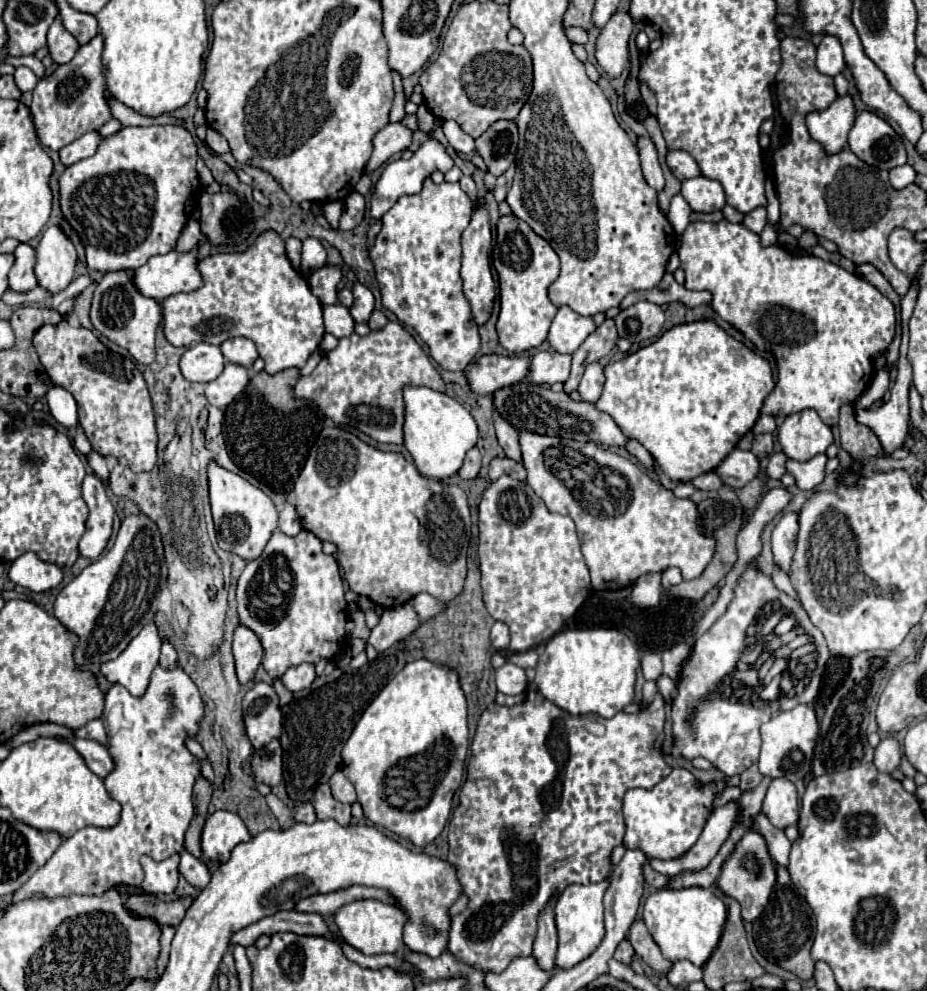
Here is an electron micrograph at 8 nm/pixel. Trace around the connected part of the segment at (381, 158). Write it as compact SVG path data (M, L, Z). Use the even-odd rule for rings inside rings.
M387 124L383 130L379 130L373 138L373 154L371 160L365 166L365 172L371 174L379 166L383 166L389 158L395 154L407 150L411 146L411 130L403 124Z

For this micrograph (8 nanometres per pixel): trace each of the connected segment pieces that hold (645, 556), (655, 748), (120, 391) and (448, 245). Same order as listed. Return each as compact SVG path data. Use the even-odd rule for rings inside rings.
M521 434L527 484L551 512L573 518L595 590L619 590L639 576L675 566L685 580L703 574L715 556L715 538L701 534L697 504L677 498L631 460L595 442Z
M531 684L525 690L525 700L515 704L515 706L499 706L499 704L489 704L485 708L485 712L479 718L477 724L477 732L471 744L471 758L469 758L469 766L467 766L467 782L461 790L459 796L459 806L453 812L451 824L449 824L449 862L457 872L457 880L463 888L463 894L469 898L467 908L453 916L451 920L451 930L449 930L449 950L461 958L463 962L487 972L503 972L511 960L519 958L519 956L529 956L531 954L531 946L533 940L537 936L537 920L539 914L547 908L547 904L557 898L569 884L573 882L581 882L581 874L579 870L589 870L591 866L601 866L597 864L597 858L587 858L587 854L583 854L583 850L613 850L615 846L619 846L623 842L625 836L625 822L623 822L623 814L621 814L621 804L623 804L623 796L627 790L631 788L645 788L651 790L655 788L663 778L667 778L671 774L671 768L665 764L663 754L661 754L661 744L664 740L664 724L665 724L665 702L661 698L661 694L655 696L655 700L646 708L643 708L639 714L625 714L619 712L615 714L611 720L601 720L597 718L601 724L605 724L605 734L603 736L595 736L591 734L585 726L575 724L575 718L571 714L567 714L565 710L561 710L559 706L555 706L551 700L543 698L541 692L535 688L535 684Z
M61 320L59 324L41 326L33 336L33 344L49 378L59 386L65 386L73 394L79 406L79 424L85 428L93 450L103 456L115 456L119 462L129 464L129 468L135 472L151 470L157 462L157 432L149 390L137 366L129 358L111 354L109 348L91 330L83 326L73 328L67 320Z
M425 180L423 190L415 196L401 196L393 208L383 216L383 228L375 236L371 248L371 262L379 280L383 306L389 308L401 324L415 328L421 340L429 346L429 352L437 364L445 370L465 370L481 348L479 326L471 314L471 304L463 294L461 284L461 232L469 224L473 212L473 200L461 190L459 184L433 184Z

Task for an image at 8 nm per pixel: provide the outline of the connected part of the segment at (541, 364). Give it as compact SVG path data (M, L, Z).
M549 350L531 356L529 382L537 384L567 382L569 372L571 372L571 354L559 354L555 350Z

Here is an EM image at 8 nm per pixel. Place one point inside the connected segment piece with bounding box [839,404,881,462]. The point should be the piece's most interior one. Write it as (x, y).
(858, 439)

